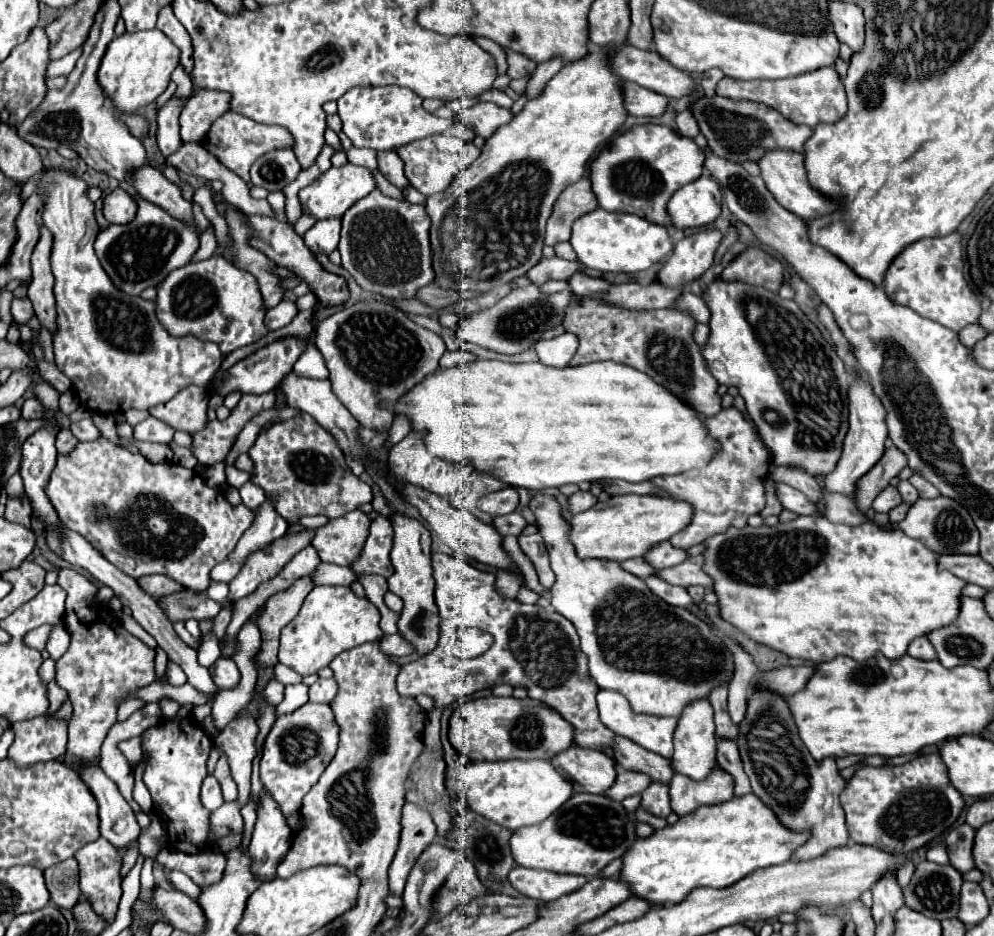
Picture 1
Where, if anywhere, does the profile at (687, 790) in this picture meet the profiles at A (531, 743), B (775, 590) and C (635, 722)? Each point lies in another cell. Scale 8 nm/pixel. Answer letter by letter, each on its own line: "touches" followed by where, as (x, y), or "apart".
A: apart
B: apart
C: apart

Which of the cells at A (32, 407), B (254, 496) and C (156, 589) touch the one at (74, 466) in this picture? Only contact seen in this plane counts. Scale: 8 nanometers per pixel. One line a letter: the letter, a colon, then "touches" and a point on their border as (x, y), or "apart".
A: apart
B: touches (247, 506)
C: touches (162, 574)

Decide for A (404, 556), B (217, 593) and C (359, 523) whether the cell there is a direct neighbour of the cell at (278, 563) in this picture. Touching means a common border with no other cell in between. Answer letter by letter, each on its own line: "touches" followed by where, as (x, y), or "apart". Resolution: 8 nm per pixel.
A: apart
B: touches (227, 594)
C: touches (313, 537)

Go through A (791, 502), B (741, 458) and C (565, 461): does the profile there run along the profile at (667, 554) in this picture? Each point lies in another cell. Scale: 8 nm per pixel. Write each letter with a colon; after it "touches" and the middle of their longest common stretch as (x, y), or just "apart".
A: apart
B: touches (677, 546)
C: apart

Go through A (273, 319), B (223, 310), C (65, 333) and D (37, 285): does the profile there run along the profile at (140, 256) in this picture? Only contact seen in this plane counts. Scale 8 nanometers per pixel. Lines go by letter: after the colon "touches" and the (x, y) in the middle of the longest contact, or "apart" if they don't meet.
A: apart
B: touches (170, 272)
C: touches (106, 272)
D: apart

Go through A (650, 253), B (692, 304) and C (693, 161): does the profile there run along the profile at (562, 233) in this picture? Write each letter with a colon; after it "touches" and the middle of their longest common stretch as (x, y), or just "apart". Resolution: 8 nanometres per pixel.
A: touches (576, 219)
B: apart
C: touches (592, 191)

